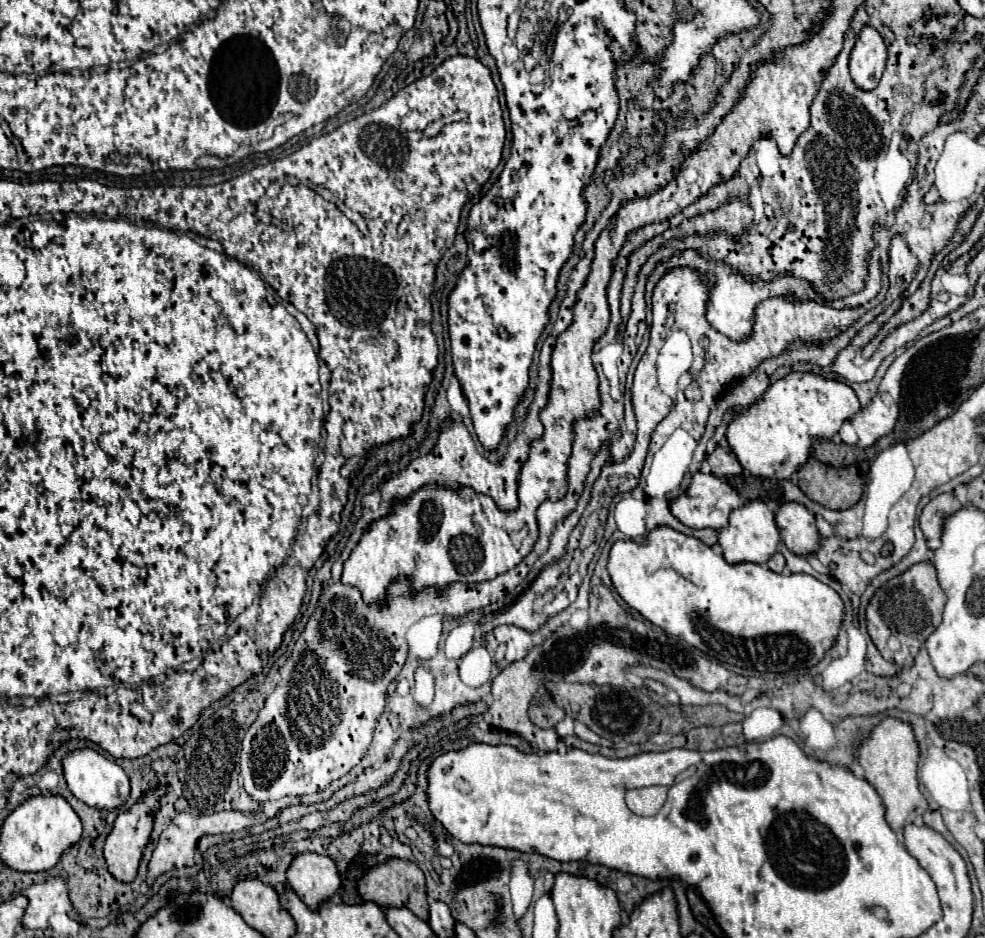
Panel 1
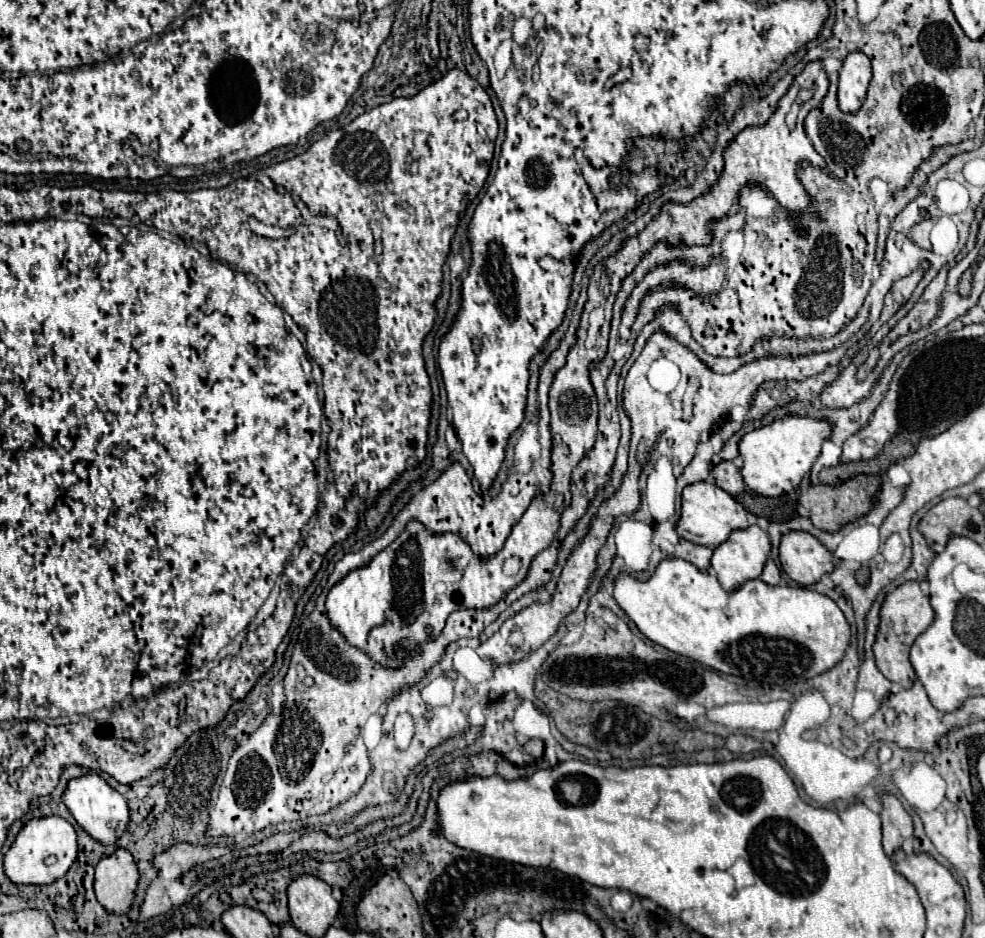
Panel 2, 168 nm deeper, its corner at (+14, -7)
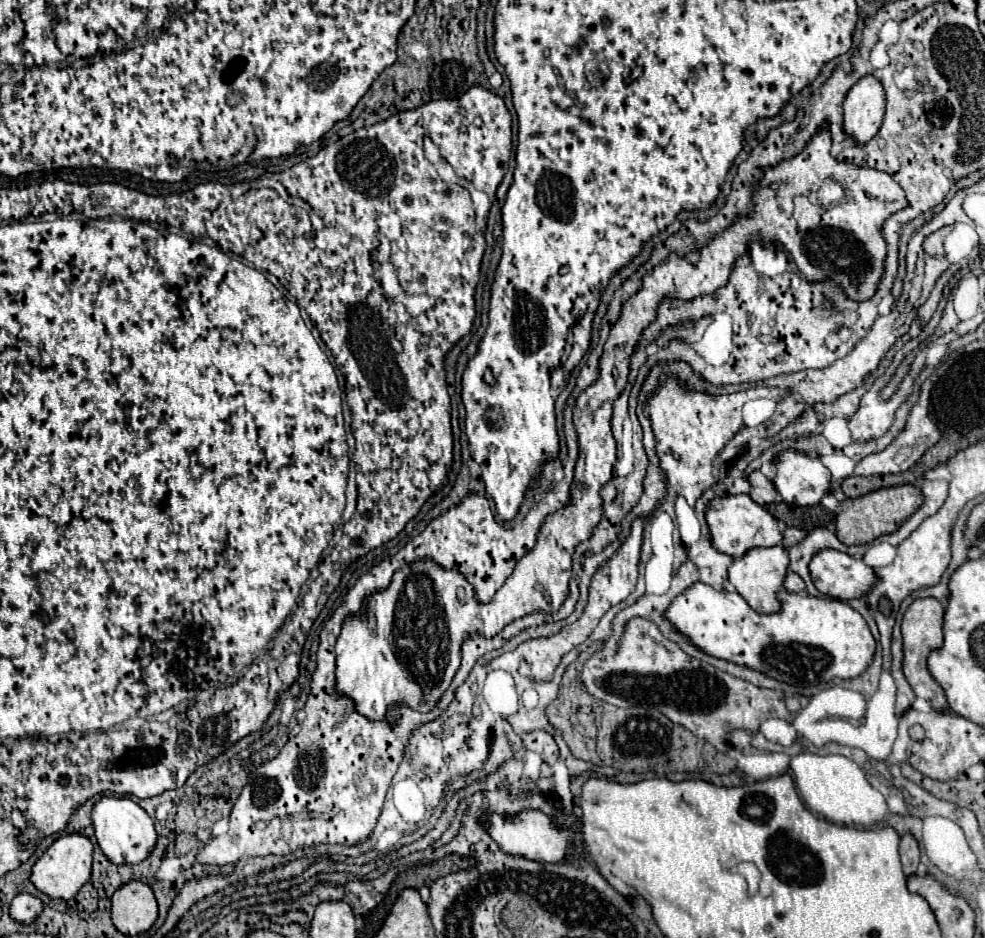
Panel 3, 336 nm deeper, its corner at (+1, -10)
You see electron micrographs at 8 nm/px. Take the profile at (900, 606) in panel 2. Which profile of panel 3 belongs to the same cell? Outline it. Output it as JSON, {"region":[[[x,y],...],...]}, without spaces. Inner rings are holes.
{"region":[[[923,598],[923,600],[915,600],[901,622],[901,632],[903,632],[903,650],[905,650],[905,660],[903,660],[903,672],[915,692],[915,696],[927,700],[931,704],[933,710],[947,710],[947,698],[945,692],[941,690],[941,686],[935,682],[935,678],[931,676],[929,668],[927,668],[927,658],[933,650],[941,648],[943,644],[943,614],[945,608],[941,606],[939,600],[935,598]]]}

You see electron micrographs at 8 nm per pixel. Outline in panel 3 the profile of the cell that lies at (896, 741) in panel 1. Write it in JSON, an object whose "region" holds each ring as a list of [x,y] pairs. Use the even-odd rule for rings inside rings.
{"region":[[[907,834],[907,836],[901,838],[899,854],[901,854],[905,876],[915,874],[917,872],[917,866],[919,866],[919,846],[917,846],[917,840],[913,836]]]}

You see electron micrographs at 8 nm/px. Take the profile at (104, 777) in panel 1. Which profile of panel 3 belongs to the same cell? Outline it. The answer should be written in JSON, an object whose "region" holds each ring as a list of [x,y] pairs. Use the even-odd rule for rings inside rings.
{"region":[[[103,796],[91,812],[93,826],[95,826],[95,838],[107,860],[113,864],[139,864],[153,852],[157,844],[157,832],[153,826],[153,820],[149,814],[135,804],[131,798],[107,798]]]}

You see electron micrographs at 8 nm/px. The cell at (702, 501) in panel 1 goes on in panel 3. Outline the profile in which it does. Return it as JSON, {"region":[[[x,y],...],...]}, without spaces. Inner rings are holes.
{"region":[[[747,494],[713,500],[707,510],[707,524],[713,536],[713,546],[733,558],[741,558],[751,548],[779,546],[783,542],[783,532],[779,530],[777,518],[773,518],[765,506],[753,502]]]}

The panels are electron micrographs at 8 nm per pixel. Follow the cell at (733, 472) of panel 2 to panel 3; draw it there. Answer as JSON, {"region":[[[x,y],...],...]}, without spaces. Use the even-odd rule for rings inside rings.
{"region":[[[755,470],[755,472],[751,472],[751,476],[749,476],[747,480],[749,480],[749,484],[751,484],[749,496],[751,496],[757,504],[771,504],[771,502],[775,502],[775,498],[777,498],[775,484],[773,484],[767,476],[763,476],[759,470]]]}

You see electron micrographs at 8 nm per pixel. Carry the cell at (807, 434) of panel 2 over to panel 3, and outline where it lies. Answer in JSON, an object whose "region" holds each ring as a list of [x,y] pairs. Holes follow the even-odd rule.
{"region":[[[787,450],[777,458],[777,476],[773,478],[773,484],[785,502],[797,506],[815,506],[831,488],[831,472],[821,464],[817,456]]]}

